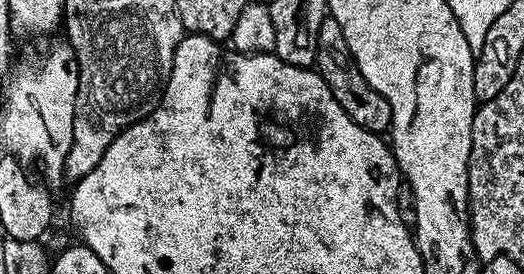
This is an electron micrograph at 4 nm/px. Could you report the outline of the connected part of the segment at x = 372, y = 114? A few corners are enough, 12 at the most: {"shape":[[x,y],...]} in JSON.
{"shape":[[341,25],[317,33],[314,70],[367,131],[391,129],[391,106],[365,81]]}

